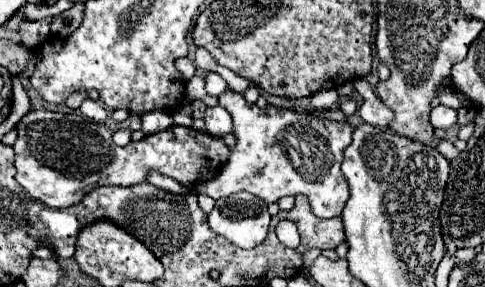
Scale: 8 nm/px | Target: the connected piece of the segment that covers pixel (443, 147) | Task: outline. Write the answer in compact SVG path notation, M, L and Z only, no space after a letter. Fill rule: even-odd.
M442 139L442 141L438 141L438 147L436 147L440 153L442 153L442 157L446 157L448 161L452 161L452 159L456 159L458 155L460 155L460 151L454 147L454 143L452 141L448 141L448 139Z

